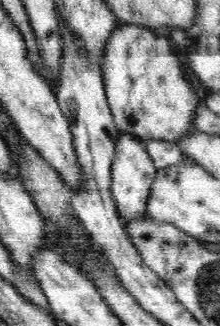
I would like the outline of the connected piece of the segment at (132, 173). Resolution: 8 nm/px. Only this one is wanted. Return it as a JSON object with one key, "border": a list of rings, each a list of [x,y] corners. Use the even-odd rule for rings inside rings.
{"border":[[[129,134],[121,135],[116,140],[114,157],[111,165],[111,192],[116,203],[118,216],[124,221],[131,218],[146,216],[146,206],[150,197],[151,185],[156,178],[157,169],[147,152],[145,141],[131,137]]]}

